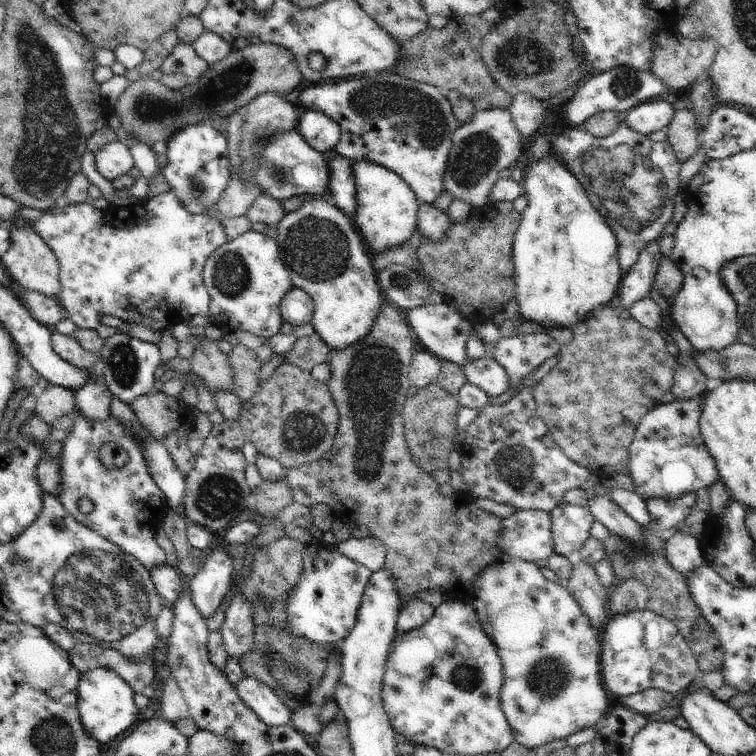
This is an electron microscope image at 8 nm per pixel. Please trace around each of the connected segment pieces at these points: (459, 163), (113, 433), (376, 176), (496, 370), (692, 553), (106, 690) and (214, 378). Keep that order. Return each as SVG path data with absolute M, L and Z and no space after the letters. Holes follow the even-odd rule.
M498 107L476 111L468 122L460 124L453 132L443 178L444 191L450 191L454 198L470 201L473 208L481 207L486 204L494 183L507 174L522 153L522 135L509 109Z
M75 411L74 416L75 425L64 441L60 455L62 482L59 500L78 522L112 541L124 555L132 555L151 574L154 567L166 563L166 552L156 543L153 533L162 526L162 519L170 508L148 472L143 449L139 447L139 441L131 436L131 429L125 429L112 416L105 421L89 421L79 411ZM110 441L122 446L129 454L129 462L120 469L108 469L100 461L98 450ZM82 498L93 502L94 507L89 514L80 512L78 502Z
M352 161L356 189L353 222L372 258L410 242L417 228L419 202L414 191L396 174L370 161Z
M467 358L461 366L467 382L481 388L490 398L496 397L509 388L509 380L504 368L495 358Z
M678 529L665 540L664 554L670 566L685 575L695 571L705 562L700 540L690 535L688 530Z
M98 667L81 673L77 684L77 707L86 732L104 746L130 728L136 722L139 710L134 703L134 694L130 684L109 668Z
M202 338L195 345L190 358L192 371L201 376L214 391L232 391L233 376L229 355L220 350L218 341Z

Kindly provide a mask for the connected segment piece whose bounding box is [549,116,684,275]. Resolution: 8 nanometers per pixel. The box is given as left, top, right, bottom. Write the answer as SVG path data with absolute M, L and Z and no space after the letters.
M622 116L620 124L607 137L597 137L579 127L570 126L564 126L564 130L555 135L555 140L549 149L551 154L558 157L559 161L581 182L590 202L615 232L619 242L617 248L619 265L624 275L627 274L636 264L640 251L661 236L661 232L674 214L674 198L678 193L684 193L678 177L682 163L666 141L653 141L650 137L636 132L627 126Z

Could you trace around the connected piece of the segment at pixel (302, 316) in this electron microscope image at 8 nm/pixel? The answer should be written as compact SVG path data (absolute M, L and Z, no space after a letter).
M292 287L281 300L281 315L294 328L310 324L313 317L314 301L301 288Z

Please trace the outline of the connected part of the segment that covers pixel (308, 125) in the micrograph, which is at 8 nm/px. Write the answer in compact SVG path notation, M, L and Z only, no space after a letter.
M305 111L300 116L296 128L313 149L328 158L341 135L339 124L318 111Z

